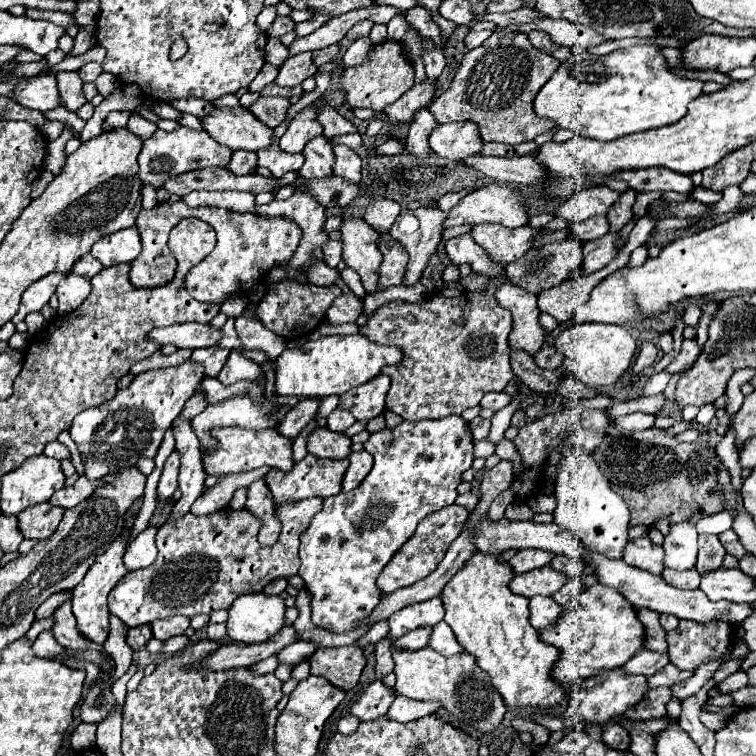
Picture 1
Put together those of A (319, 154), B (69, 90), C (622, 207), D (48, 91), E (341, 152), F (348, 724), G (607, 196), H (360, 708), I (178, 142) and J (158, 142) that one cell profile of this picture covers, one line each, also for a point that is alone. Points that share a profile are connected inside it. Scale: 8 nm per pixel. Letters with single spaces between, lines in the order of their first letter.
A
B
C
D
E
F
G
H
I J

